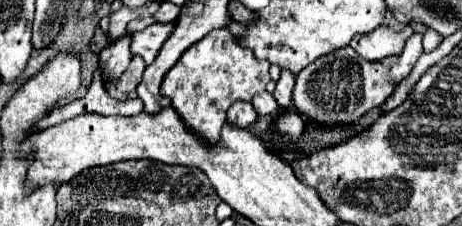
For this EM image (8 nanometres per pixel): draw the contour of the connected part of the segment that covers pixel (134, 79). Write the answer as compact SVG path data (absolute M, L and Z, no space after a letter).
M139 56L131 58L129 68L123 72L123 76L119 80L111 80L105 84L105 90L109 92L109 96L113 96L115 100L131 100L137 98L137 86L141 80L141 74L145 70L145 62L139 60Z

